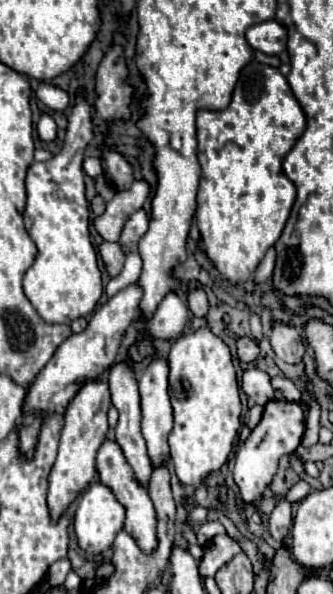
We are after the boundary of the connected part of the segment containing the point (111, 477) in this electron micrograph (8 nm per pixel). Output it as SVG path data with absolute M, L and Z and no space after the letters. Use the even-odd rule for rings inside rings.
M105 439L97 451L97 473L101 483L105 483L115 495L117 499L125 505L127 509L127 519L125 519L125 531L129 531L129 535L133 535L133 539L137 539L137 543L141 543L143 551L153 551L153 547L157 545L157 537L155 537L155 515L153 515L153 503L147 495L147 491L141 487L141 483L135 477L135 471L131 469L131 465L127 463L123 449L111 441Z

